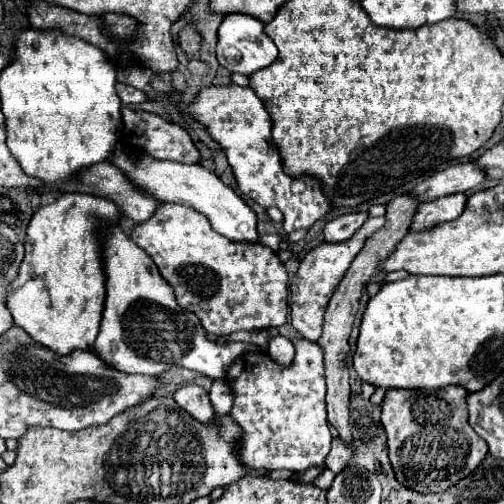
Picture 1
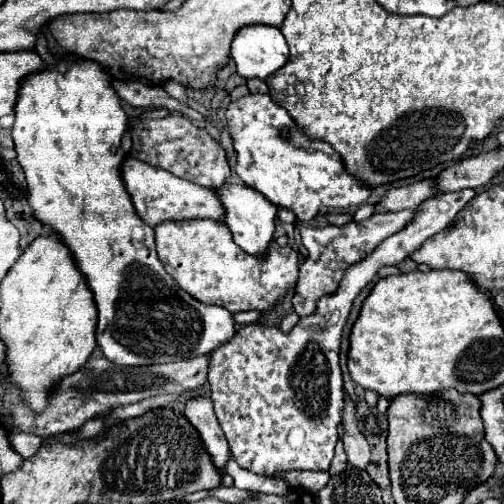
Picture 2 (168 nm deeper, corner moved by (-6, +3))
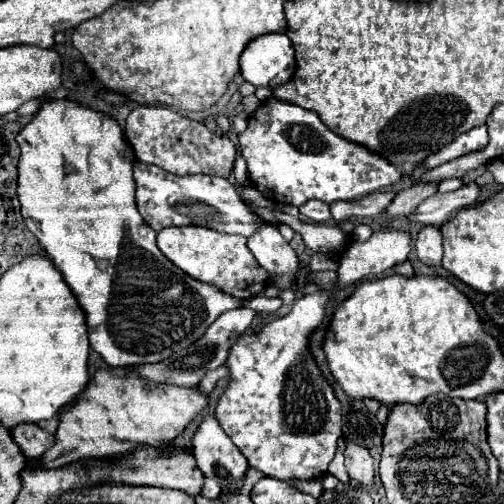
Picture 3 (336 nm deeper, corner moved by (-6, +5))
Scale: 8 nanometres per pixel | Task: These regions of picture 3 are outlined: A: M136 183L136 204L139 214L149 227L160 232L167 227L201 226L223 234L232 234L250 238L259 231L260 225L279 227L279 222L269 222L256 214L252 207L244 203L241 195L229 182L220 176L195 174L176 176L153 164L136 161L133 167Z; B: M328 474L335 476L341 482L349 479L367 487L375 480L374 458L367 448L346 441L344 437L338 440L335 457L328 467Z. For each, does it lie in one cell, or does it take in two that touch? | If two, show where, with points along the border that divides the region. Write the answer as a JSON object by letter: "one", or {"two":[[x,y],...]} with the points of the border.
{"A":"one","B":{"two":[[346,441],[343,463],[350,478]]}}

